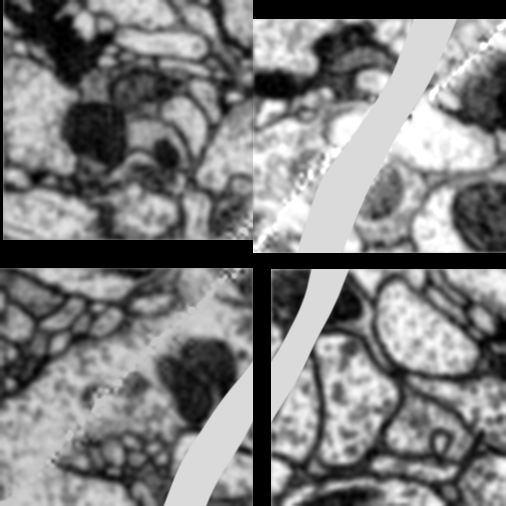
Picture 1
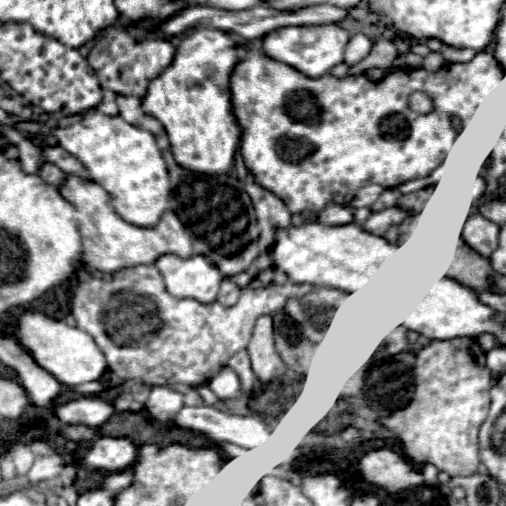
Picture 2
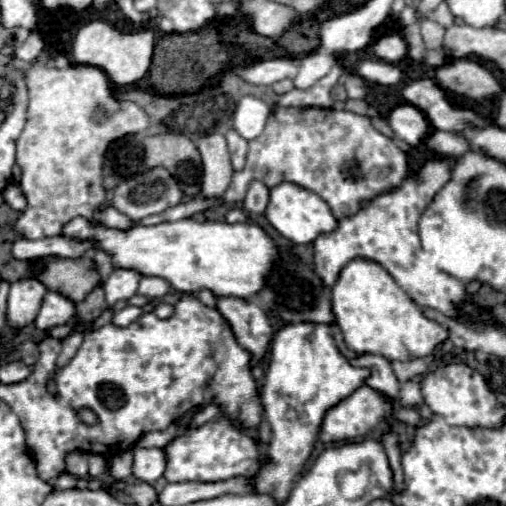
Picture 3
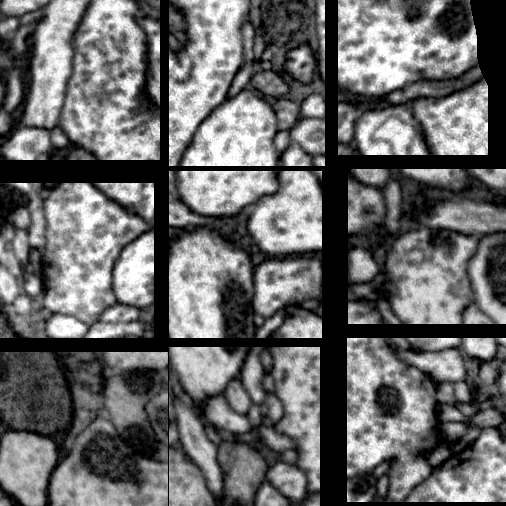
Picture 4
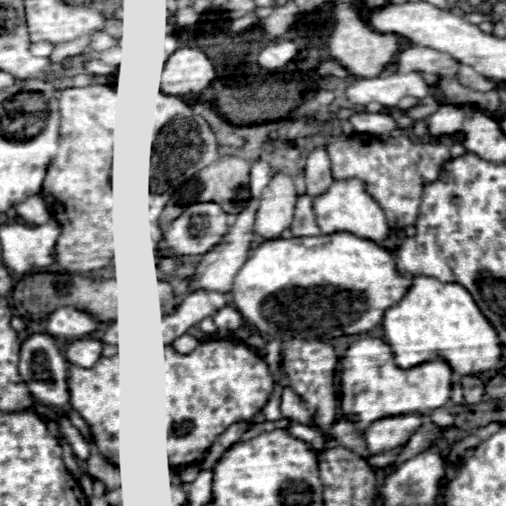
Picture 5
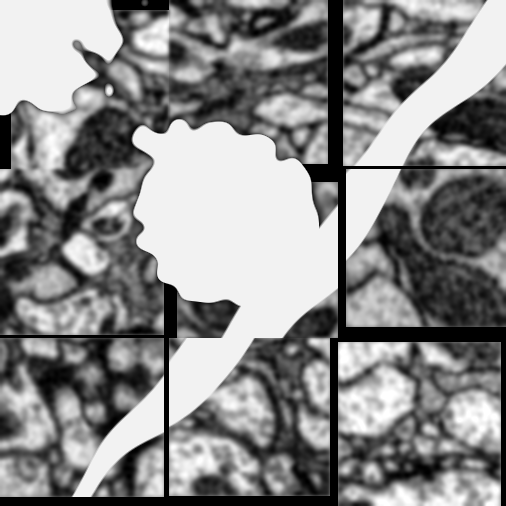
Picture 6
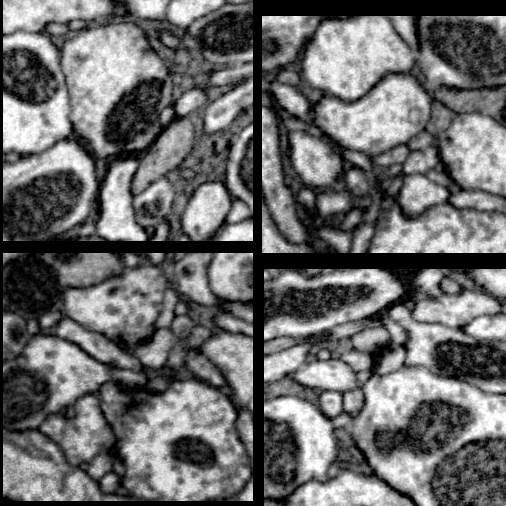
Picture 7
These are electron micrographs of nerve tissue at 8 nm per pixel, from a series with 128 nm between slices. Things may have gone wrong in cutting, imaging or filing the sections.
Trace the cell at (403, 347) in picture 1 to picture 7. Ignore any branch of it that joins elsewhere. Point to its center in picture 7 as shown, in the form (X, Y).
(346, 59)

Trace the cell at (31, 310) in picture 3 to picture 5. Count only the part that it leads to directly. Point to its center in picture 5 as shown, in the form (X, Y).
(66, 322)

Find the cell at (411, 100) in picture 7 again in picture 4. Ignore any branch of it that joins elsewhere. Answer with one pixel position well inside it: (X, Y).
(301, 218)

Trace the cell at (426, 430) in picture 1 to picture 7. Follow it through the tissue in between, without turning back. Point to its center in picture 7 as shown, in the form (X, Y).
(318, 166)

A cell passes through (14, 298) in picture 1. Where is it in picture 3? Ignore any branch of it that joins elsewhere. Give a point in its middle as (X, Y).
(76, 279)

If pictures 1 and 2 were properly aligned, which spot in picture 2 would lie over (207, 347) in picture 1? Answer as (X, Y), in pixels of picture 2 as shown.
(287, 154)

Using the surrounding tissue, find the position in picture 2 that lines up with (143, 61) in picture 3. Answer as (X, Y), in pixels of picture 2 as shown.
(345, 463)

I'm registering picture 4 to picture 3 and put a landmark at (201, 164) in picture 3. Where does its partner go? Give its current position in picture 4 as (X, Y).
(129, 369)

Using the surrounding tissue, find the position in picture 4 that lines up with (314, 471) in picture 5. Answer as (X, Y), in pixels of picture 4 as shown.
(413, 238)

